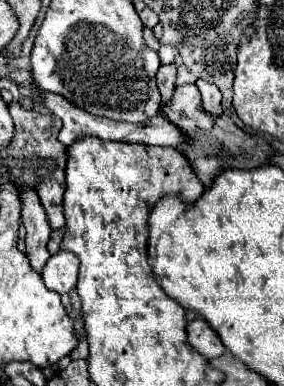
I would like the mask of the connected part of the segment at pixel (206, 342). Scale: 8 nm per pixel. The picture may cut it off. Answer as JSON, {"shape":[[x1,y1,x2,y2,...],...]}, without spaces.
{"shape":[[196,318,194,322,190,322,188,328,186,328,186,332,188,332,188,342,192,344,192,348,198,350,208,360,210,358,218,358,218,356,222,356,226,352,226,348,220,342,218,334,212,332,208,328,208,324,204,324,200,318]]}

